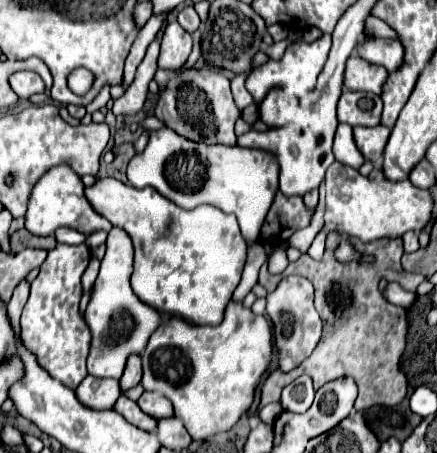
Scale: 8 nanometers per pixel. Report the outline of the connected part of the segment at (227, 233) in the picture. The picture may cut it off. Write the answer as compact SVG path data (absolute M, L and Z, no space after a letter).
M112 177L86 187L86 197L102 217L132 237L132 289L144 303L164 313L182 315L196 325L220 325L248 255L236 217L212 205L184 211L152 187L134 189Z

